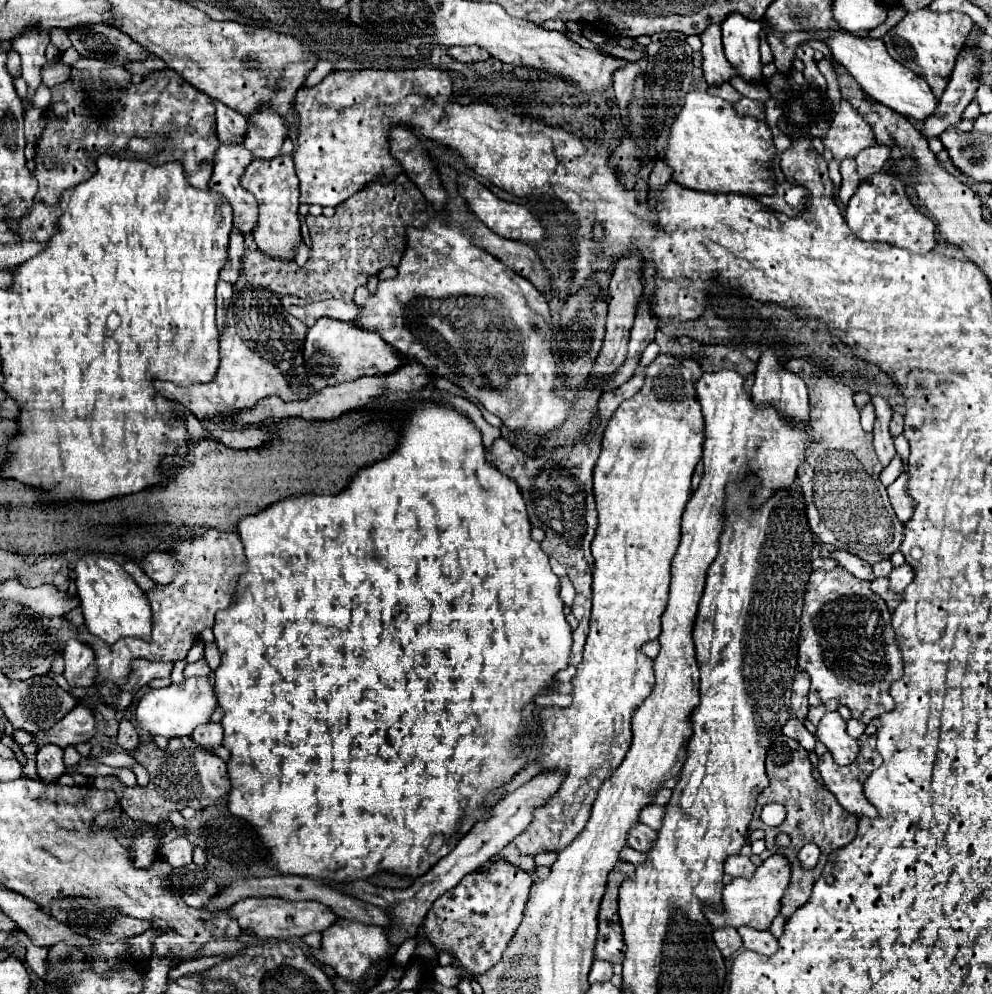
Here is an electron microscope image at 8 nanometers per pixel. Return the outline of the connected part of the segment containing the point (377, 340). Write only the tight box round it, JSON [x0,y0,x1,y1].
[304,317,400,389]

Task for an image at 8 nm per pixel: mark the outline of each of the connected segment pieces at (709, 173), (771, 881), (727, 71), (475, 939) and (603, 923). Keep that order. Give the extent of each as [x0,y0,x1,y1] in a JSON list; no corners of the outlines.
[[664,89,776,195],[704,855,790,931],[700,25,736,85],[424,861,532,975],[596,861,634,963]]

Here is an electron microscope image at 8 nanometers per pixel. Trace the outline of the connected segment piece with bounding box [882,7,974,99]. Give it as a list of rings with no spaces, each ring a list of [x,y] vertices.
[[[924,7],[912,13],[906,13],[902,17],[902,21],[898,21],[882,39],[884,45],[890,53],[892,59],[896,59],[898,63],[902,63],[904,67],[912,69],[916,75],[924,77],[932,89],[932,93],[940,99],[950,73],[954,71],[954,63],[958,53],[962,51],[962,47],[966,45],[966,39],[970,35],[974,27],[974,21],[964,15],[964,13],[956,13],[956,11],[948,11],[948,13],[934,13],[932,9]]]

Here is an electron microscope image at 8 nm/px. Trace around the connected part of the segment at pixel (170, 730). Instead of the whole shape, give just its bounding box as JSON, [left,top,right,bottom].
[136,679,218,739]

